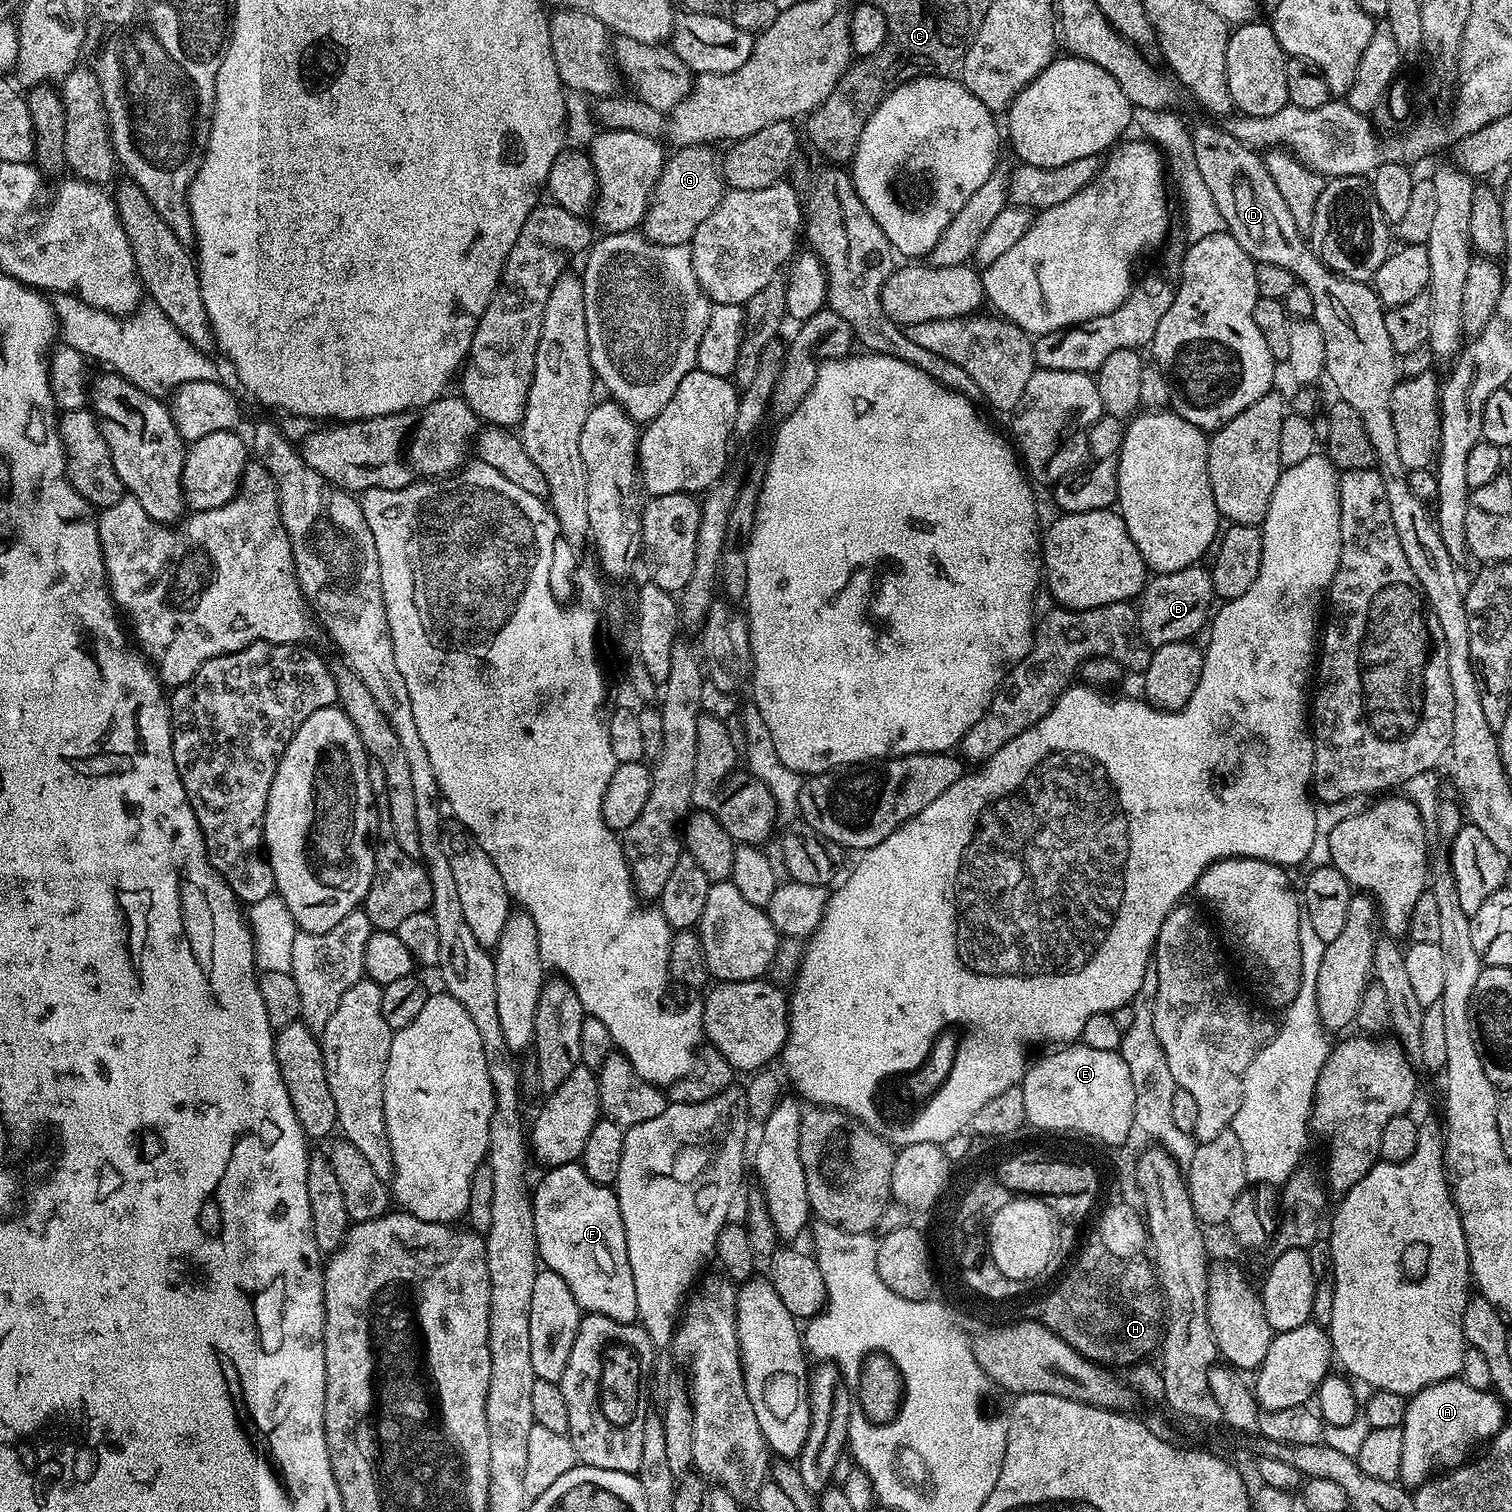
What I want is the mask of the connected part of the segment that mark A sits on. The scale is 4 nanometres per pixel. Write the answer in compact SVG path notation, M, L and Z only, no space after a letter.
M1459 1378L1443 1380L1437 1384L1426 1386L1420 1392L1415 1392L1407 1401L1402 1425L1404 1441L1402 1442L1400 1480L1403 1487L1415 1490L1421 1484L1425 1484L1437 1470L1451 1470L1460 1467L1469 1459L1468 1451L1475 1444L1483 1445L1500 1432L1506 1423L1504 1415L1506 1415L1504 1403L1501 1402L1495 1391L1474 1390L1474 1386L1466 1386L1466 1382Z

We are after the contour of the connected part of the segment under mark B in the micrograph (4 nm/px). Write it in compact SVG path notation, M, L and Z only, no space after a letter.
M1193 566L1153 575L1138 600L1138 632L1143 643L1157 649L1163 644L1192 638L1203 624L1205 627L1209 623L1212 600L1212 573L1207 567Z

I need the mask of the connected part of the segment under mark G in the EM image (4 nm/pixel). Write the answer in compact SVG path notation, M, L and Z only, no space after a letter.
M685 144L664 161L664 169L652 191L652 201L644 211L642 234L650 242L662 246L688 244L724 197L726 183L721 175L721 153L706 144Z

